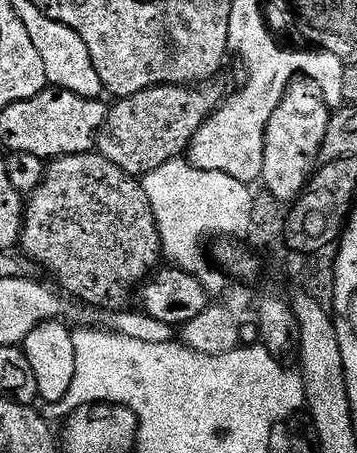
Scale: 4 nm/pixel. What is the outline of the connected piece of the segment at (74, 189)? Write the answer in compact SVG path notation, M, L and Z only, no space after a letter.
M89 152L87 154L71 154L65 158L55 159L47 167L47 175L43 182L40 183L35 191L33 191L26 202L24 211L24 230L20 233L19 249L27 257L31 258L37 267L48 266L48 270L54 277L60 281L59 289L61 291L73 294L76 298L81 298L84 302L89 302L92 306L101 306L104 312L123 311L128 301L133 301L134 295L137 293L138 287L161 265L162 262L162 247L160 244L160 233L158 232L158 224L154 212L148 203L148 197L144 191L141 179L132 177L118 168L117 164L112 164L99 152Z

